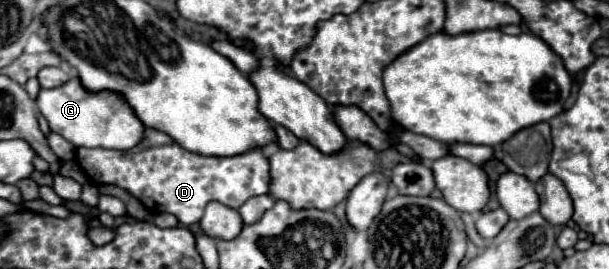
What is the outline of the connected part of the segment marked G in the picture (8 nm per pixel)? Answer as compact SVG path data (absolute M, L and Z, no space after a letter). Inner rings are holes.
M72 77L62 87L40 89L36 105L50 123L50 129L76 147L104 147L126 151L140 143L140 135L144 131L144 125L140 123L140 119L136 119L134 111L120 99L120 95L112 95L110 91L92 95L84 91L76 77Z

